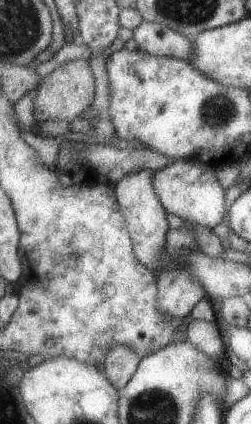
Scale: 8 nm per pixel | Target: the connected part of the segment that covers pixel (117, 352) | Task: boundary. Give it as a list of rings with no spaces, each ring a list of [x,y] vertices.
[[[114,345],[104,360],[105,376],[117,390],[125,388],[137,370],[140,356],[127,345]]]

